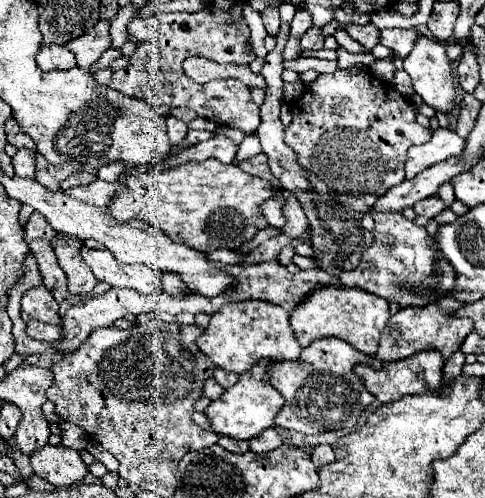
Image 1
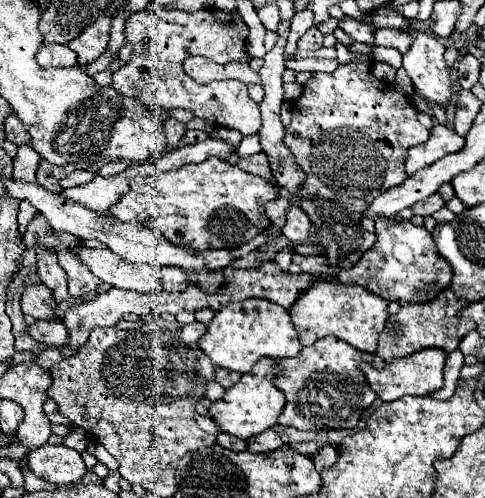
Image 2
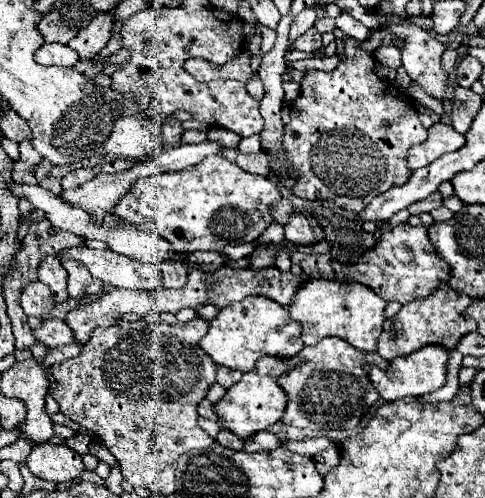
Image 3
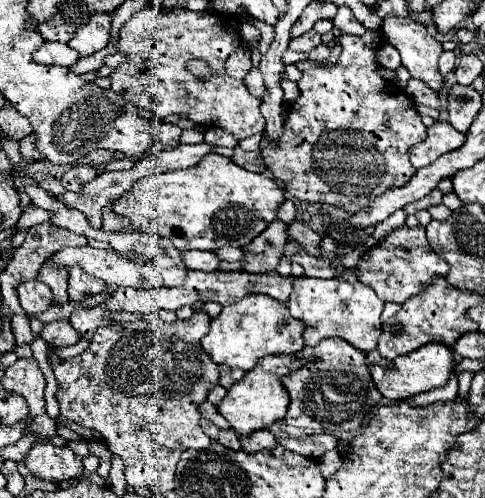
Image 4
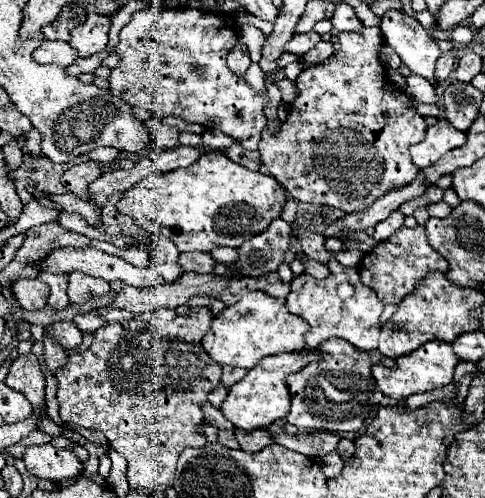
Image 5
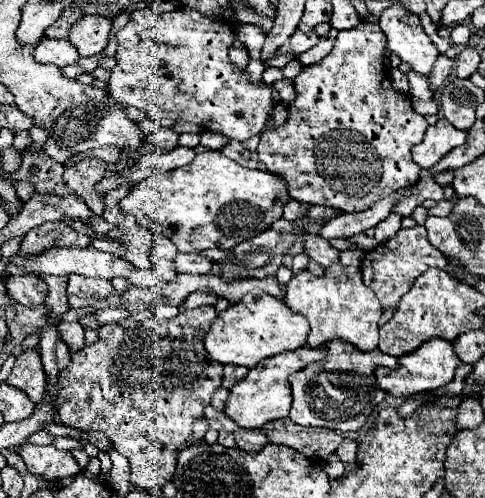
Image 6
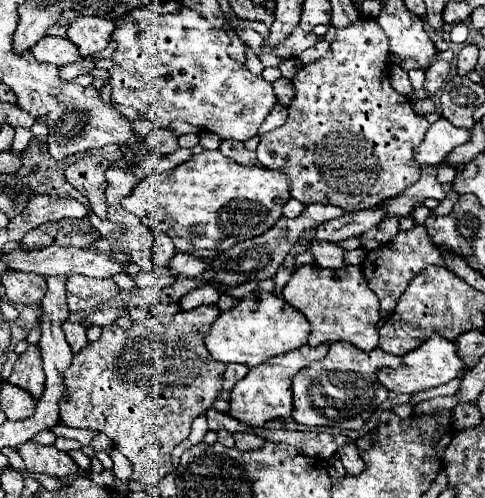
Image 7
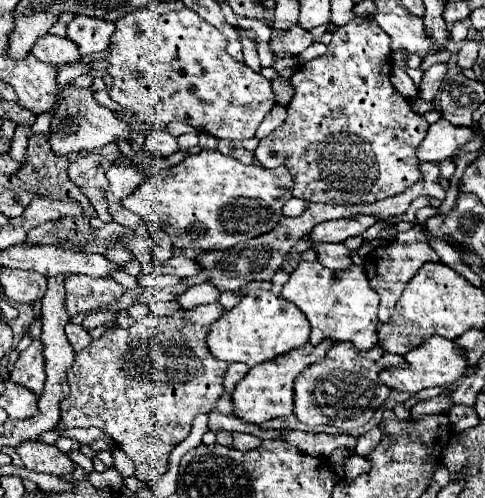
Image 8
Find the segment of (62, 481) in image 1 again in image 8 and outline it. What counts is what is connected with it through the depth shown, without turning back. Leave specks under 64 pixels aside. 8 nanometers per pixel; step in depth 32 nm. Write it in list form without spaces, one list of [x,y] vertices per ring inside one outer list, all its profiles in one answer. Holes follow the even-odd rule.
[[[26,440],[16,446],[16,454],[22,458],[24,466],[34,472],[46,472],[54,476],[66,476],[74,470],[74,462],[68,454],[60,452],[56,446],[42,444],[38,440]]]

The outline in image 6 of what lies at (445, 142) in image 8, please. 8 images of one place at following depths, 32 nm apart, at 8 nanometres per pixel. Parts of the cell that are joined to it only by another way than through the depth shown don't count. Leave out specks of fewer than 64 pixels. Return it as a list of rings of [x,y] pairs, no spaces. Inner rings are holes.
[[[440,118],[436,124],[428,126],[424,140],[412,148],[412,160],[420,168],[432,168],[432,164],[436,164],[440,156],[448,154],[456,146],[462,146],[464,140],[466,140],[464,130],[452,128],[452,124]]]

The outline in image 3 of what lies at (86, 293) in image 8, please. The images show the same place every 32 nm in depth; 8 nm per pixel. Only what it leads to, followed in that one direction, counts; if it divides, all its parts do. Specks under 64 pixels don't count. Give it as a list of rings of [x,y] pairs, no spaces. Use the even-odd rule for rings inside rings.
[[[64,258],[60,262],[62,262],[62,266],[68,272],[68,294],[70,294],[70,298],[82,300],[82,298],[86,298],[90,294],[98,294],[100,292],[102,280],[96,280],[88,272],[88,268],[84,268],[80,262],[70,260],[70,258],[68,260]]]

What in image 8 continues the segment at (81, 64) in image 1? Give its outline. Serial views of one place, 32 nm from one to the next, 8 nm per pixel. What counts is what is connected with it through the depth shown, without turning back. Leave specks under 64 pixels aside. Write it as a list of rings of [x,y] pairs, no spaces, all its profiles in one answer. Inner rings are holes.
[[[76,16],[68,26],[68,38],[78,44],[82,56],[102,52],[110,46],[110,38],[114,34],[114,24],[100,18]]]

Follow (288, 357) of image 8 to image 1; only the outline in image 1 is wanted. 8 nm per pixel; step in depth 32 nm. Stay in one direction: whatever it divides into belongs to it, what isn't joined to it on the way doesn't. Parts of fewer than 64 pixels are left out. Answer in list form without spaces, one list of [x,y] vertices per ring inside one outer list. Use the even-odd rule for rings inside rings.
[[[260,360],[260,364],[256,364],[252,370],[248,370],[246,374],[240,374],[238,382],[232,388],[224,390],[218,400],[210,402],[204,414],[208,418],[212,432],[234,440],[252,440],[262,430],[272,426],[276,412],[284,406],[284,398],[268,384],[268,374],[266,374],[268,364],[270,364],[268,360]]]

